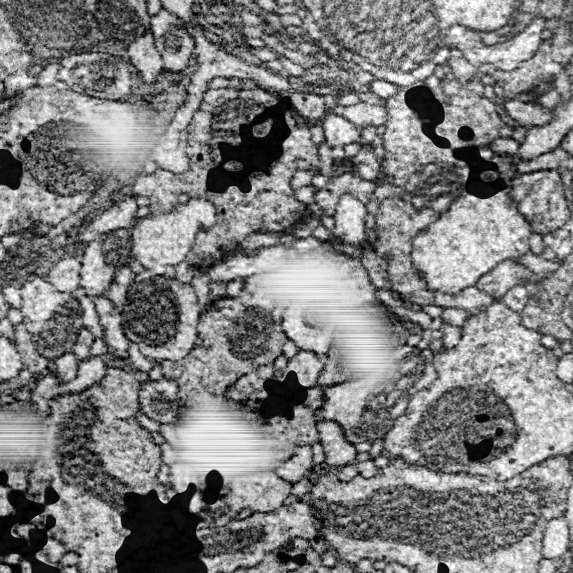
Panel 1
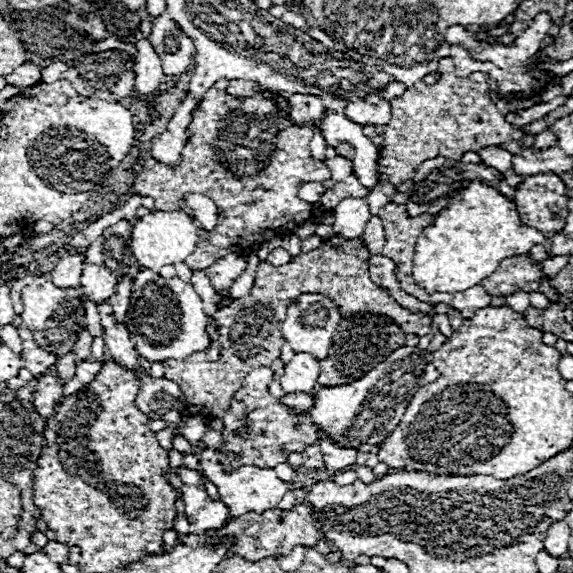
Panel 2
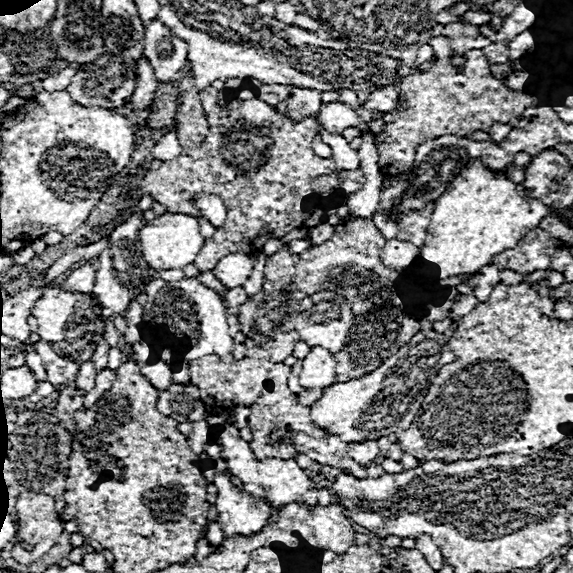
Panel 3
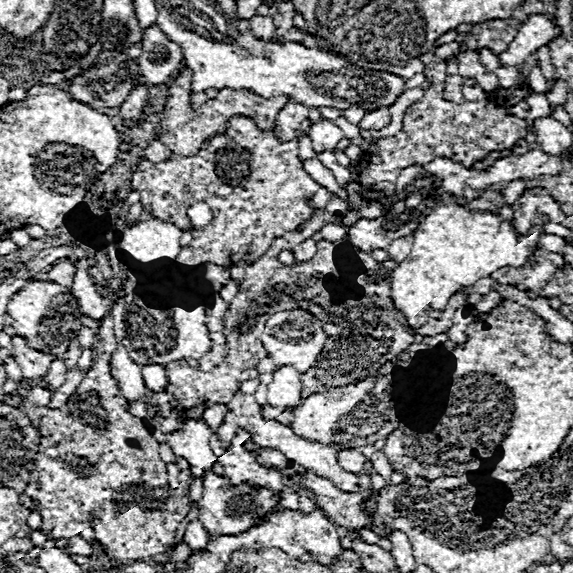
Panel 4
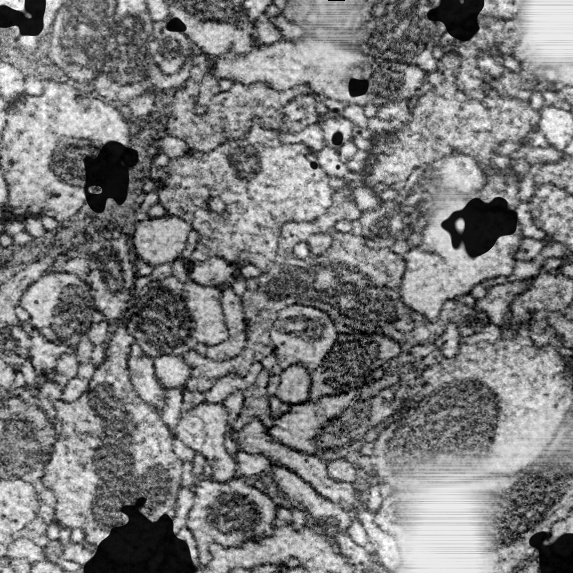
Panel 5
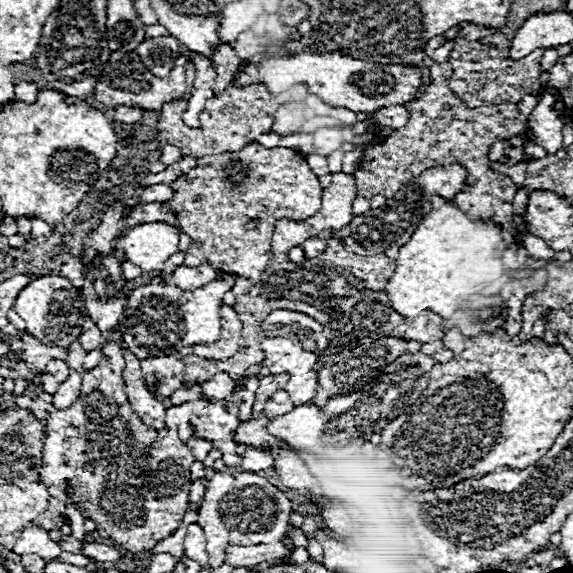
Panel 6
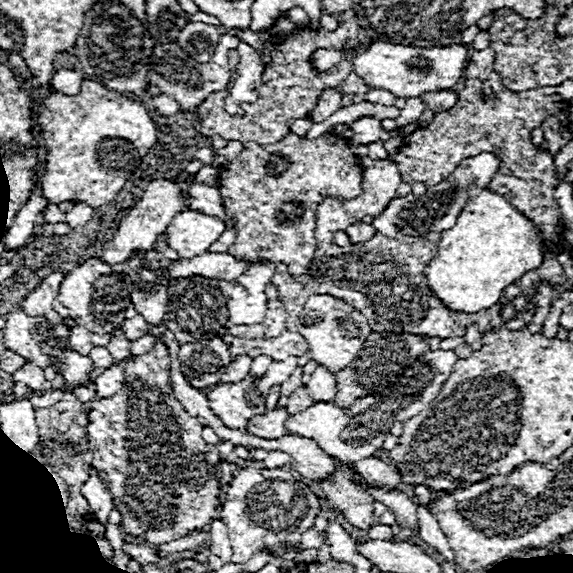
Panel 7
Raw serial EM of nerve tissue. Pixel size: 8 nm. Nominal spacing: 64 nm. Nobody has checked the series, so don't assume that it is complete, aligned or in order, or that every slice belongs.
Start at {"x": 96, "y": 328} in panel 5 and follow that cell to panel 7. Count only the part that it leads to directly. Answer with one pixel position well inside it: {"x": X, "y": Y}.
{"x": 135, "y": 328}

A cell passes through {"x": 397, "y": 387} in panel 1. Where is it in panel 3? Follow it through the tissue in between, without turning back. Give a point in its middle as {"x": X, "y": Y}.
{"x": 354, "y": 409}

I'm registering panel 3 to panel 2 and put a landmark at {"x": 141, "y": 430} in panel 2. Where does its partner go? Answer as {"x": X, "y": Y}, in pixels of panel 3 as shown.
{"x": 165, "y": 434}

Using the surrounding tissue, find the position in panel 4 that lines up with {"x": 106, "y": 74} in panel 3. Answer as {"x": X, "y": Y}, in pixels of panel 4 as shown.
{"x": 99, "y": 74}

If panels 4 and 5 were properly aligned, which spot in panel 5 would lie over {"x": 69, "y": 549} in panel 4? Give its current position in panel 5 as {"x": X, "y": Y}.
{"x": 57, "y": 556}

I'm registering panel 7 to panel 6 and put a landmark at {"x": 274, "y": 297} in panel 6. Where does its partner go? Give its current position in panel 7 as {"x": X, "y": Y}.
{"x": 316, "y": 283}

